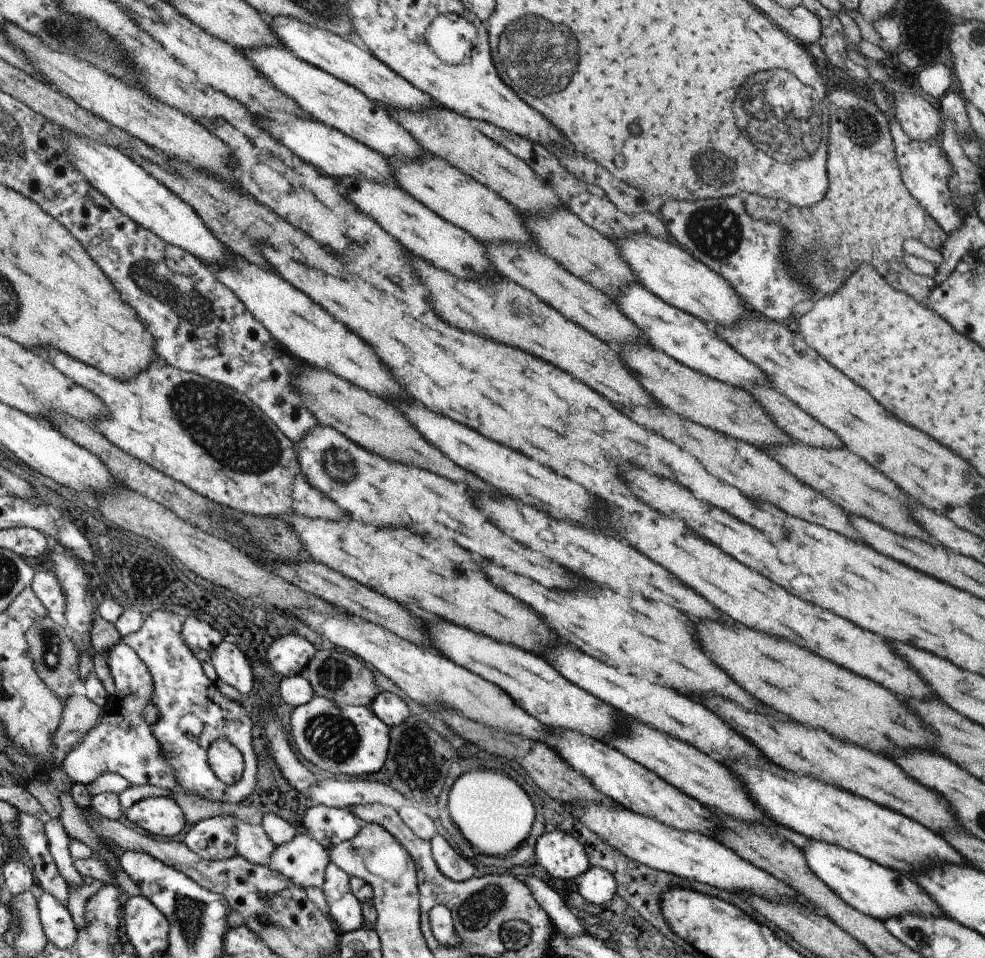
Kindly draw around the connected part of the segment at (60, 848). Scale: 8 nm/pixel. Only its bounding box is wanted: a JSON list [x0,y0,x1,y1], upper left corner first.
[45,820,82,886]

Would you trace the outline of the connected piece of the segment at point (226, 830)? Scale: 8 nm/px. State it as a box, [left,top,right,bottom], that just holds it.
[184,816,240,860]

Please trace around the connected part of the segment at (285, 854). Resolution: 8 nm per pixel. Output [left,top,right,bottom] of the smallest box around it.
[268,832,330,890]

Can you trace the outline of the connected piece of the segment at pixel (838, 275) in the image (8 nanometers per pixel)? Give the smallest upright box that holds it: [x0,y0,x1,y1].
[744,90,947,304]

